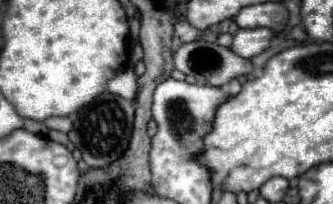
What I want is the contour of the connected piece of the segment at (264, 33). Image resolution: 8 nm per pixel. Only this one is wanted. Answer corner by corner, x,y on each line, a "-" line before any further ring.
255,28
255,30
239,30
233,36
231,50
243,58
253,58
271,46
275,32
271,28

